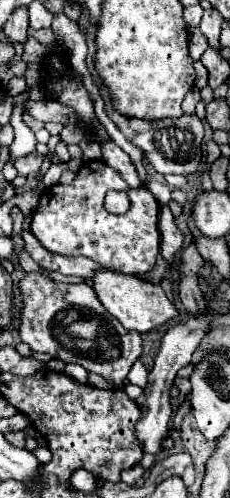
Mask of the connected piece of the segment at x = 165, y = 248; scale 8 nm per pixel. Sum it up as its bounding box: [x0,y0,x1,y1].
[158,205,184,265]

